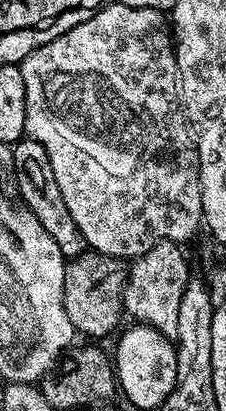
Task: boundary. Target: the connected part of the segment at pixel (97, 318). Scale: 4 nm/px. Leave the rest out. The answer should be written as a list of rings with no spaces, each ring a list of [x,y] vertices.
[[[89,249],[84,255],[68,260],[63,281],[63,305],[67,309],[67,317],[71,317],[74,332],[90,335],[90,340],[101,341],[104,335],[116,332],[122,326],[123,289],[127,282],[127,267],[114,255],[101,255]]]

